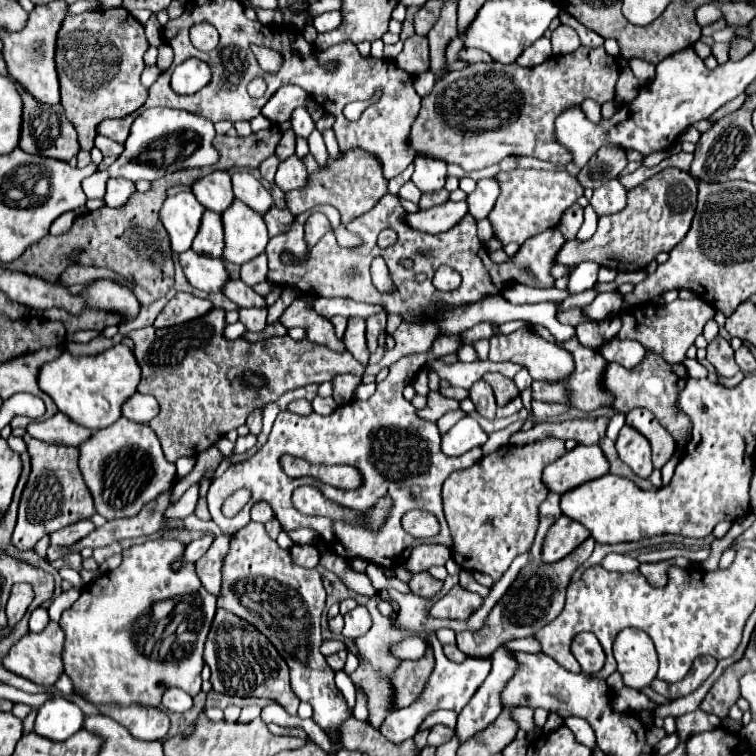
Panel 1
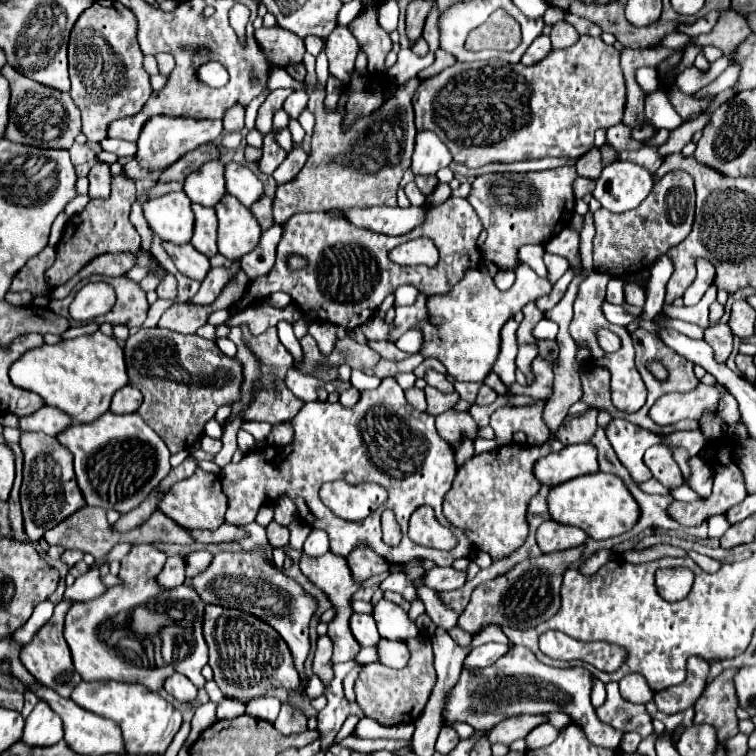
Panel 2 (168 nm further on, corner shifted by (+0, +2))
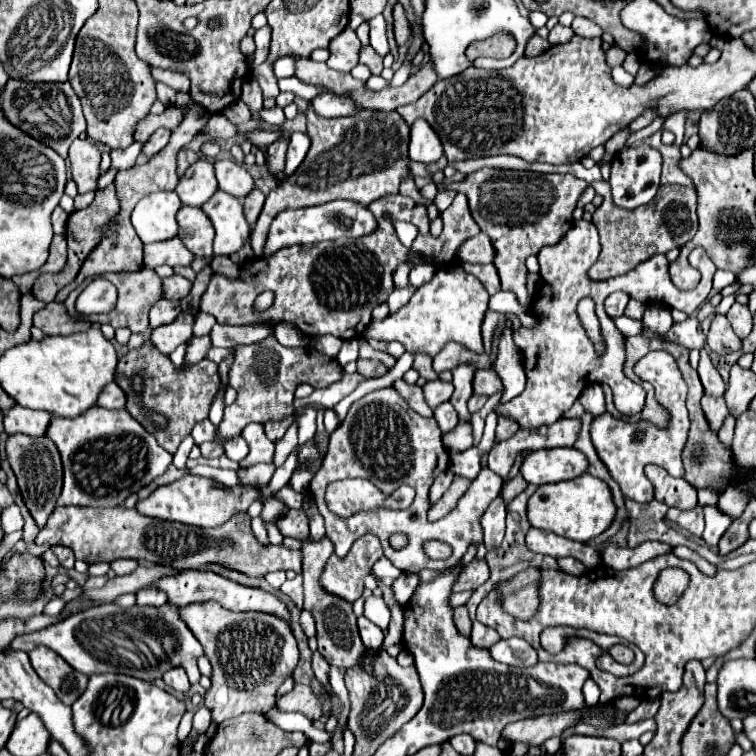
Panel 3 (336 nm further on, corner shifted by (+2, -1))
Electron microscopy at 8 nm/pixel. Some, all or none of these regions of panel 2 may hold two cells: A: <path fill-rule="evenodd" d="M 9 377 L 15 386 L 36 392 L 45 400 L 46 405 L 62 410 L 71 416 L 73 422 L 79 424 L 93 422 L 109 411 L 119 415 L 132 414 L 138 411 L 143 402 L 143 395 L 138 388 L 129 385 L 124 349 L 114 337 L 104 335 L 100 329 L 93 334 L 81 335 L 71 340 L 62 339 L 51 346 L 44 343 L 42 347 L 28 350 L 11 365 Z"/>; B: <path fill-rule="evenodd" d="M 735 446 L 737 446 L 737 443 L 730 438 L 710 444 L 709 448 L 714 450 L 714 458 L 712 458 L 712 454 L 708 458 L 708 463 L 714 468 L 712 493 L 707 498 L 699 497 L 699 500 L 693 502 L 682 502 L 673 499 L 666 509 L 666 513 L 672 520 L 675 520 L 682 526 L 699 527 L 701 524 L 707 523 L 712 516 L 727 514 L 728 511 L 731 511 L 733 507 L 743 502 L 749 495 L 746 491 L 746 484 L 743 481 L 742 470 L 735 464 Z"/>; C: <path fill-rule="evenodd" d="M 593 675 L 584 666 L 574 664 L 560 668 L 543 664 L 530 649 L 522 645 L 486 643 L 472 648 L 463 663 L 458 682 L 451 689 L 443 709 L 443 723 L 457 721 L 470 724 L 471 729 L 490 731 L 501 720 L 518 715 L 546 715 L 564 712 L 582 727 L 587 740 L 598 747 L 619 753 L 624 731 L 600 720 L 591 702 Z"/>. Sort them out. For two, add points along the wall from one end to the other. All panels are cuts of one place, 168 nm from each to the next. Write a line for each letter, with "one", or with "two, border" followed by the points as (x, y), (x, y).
A: two, border (128, 385), (120, 387), (113, 394), (109, 410)
B: one
C: two, border (509, 645), (508, 650), (488, 666), (473, 670), (463, 669)

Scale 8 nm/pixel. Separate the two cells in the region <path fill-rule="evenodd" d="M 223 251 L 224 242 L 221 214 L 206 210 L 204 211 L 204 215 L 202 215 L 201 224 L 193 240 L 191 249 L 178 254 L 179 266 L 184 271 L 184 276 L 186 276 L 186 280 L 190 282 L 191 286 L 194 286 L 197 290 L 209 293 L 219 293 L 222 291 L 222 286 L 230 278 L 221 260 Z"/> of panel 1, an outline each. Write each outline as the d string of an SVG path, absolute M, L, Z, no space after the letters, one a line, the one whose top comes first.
M204 211L191 249L203 256L222 259L224 242L221 214Z
M193 249L178 254L178 263L184 271L186 280L197 290L219 293L230 278L220 258L203 256Z

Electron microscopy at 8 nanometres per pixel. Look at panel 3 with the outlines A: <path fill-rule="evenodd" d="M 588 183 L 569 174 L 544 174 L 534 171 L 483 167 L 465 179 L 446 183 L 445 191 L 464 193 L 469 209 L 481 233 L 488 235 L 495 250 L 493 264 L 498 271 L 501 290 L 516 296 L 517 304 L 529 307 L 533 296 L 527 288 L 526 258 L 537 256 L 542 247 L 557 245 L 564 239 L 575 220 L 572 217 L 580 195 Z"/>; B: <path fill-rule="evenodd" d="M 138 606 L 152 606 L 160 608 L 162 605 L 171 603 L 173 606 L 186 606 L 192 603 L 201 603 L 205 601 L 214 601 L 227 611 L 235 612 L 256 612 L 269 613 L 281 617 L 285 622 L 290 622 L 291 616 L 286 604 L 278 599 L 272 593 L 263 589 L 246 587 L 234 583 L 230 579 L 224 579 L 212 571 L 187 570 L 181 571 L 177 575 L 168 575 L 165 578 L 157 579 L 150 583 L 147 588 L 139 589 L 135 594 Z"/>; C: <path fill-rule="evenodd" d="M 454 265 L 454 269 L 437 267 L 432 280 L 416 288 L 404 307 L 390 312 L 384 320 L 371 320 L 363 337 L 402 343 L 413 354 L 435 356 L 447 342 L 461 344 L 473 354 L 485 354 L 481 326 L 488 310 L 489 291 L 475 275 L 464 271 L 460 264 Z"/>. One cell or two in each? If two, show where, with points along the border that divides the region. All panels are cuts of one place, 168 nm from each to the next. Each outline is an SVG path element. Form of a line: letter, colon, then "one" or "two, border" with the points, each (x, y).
A: one
B: two, border (148, 587), (158, 588), (167, 597), (169, 602)
C: one

